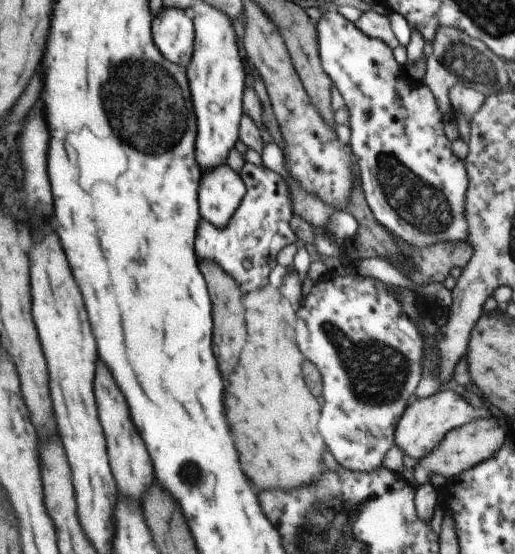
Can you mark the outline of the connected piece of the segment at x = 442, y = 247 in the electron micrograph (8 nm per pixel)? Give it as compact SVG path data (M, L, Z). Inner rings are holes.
M393 236L397 251L412 268L397 269L415 285L442 282L453 267L463 269L472 259L472 245L467 240L458 242L439 242L423 247L410 246L399 236Z

